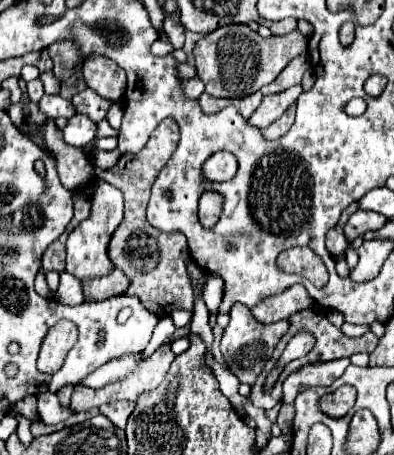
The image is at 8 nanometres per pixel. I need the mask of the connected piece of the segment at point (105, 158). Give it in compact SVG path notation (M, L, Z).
M112 149L112 151L92 151L88 155L90 163L94 167L100 167L100 169L110 169L118 159L120 159L120 151L118 149Z

